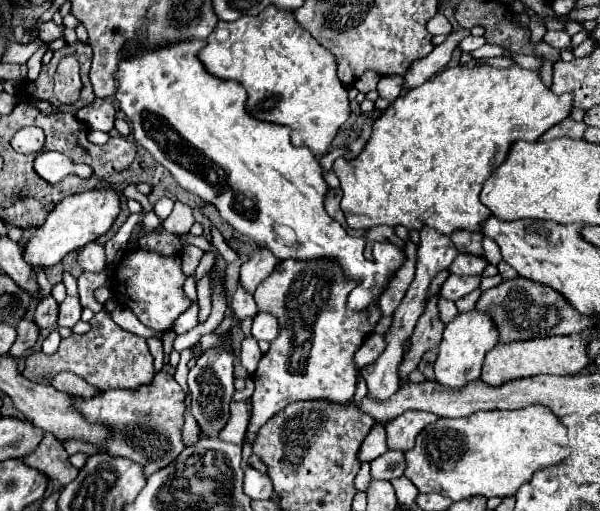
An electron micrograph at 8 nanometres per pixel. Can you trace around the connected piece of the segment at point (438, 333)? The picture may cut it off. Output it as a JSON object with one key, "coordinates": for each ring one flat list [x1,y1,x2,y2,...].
{"coordinates":[[434,295,428,301,424,315,418,319,418,325,414,327,410,347,404,351,404,357,400,363,400,385,404,385,408,375,418,367,424,351,434,349,442,339,444,323,438,319,438,309,436,309,438,299,440,299,440,295]]}

